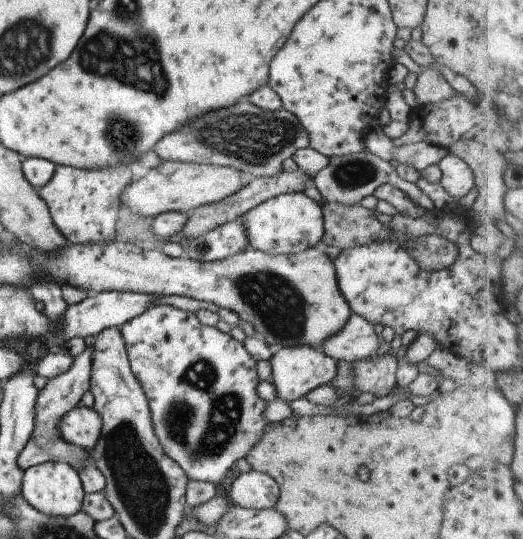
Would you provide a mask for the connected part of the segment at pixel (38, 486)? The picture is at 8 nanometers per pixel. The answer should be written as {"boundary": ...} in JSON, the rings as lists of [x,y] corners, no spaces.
{"boundary":[[[49,460],[44,464],[27,468],[22,478],[22,497],[26,499],[32,508],[54,518],[70,518],[82,511],[82,500],[84,500],[84,489],[78,472],[66,464]]]}

